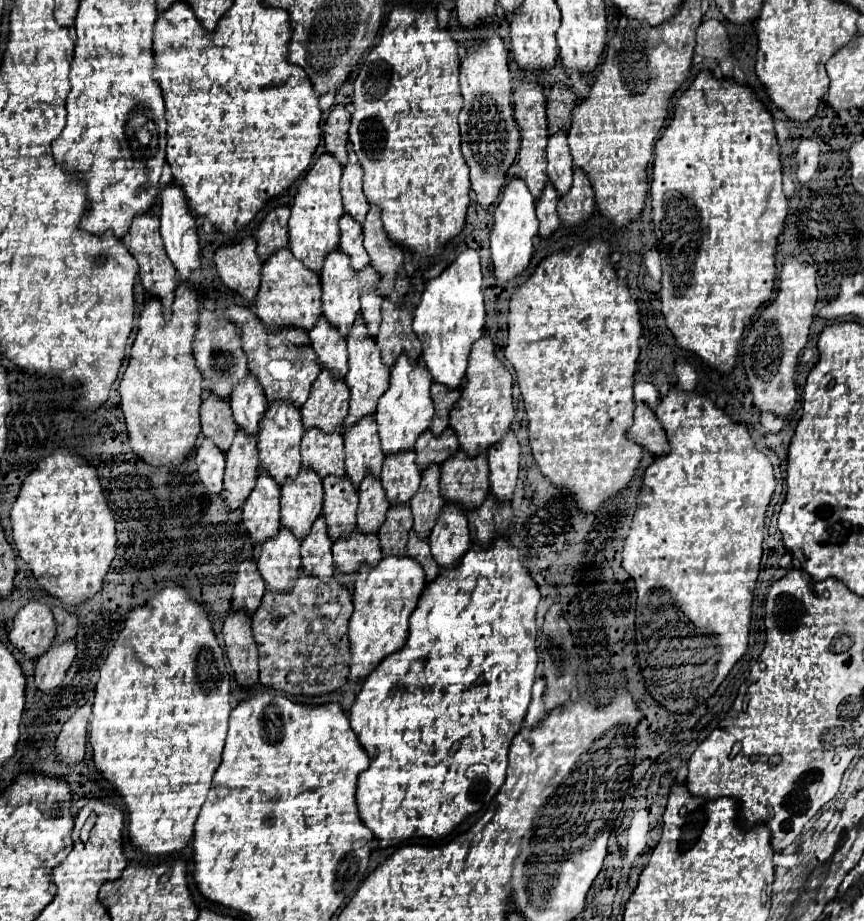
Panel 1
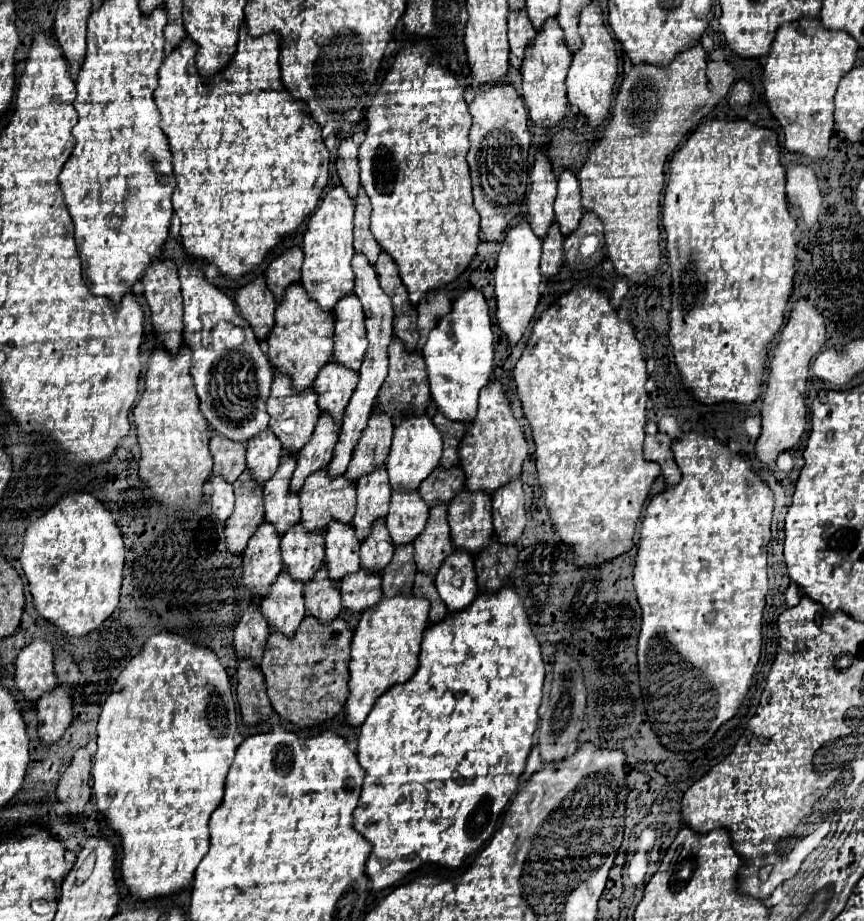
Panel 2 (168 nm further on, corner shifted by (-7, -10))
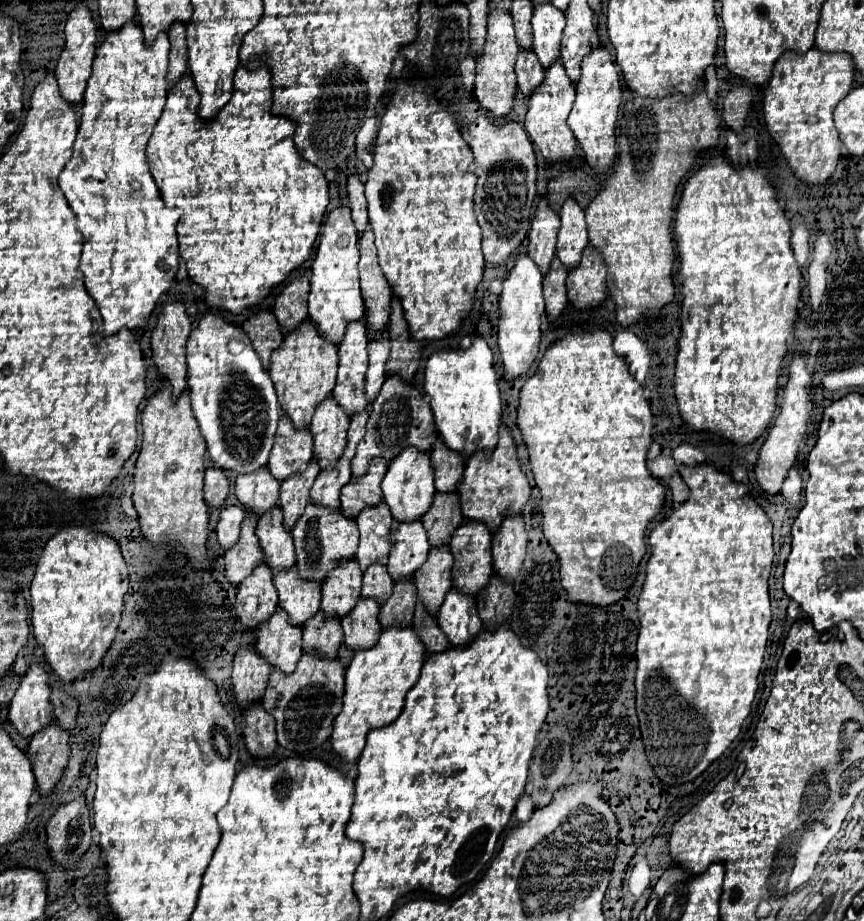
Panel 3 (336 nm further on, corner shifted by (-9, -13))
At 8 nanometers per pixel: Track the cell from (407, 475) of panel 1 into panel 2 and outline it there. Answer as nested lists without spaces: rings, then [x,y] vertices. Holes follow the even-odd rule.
[[[393,492],[387,516],[387,530],[395,546],[411,544],[425,528],[429,508],[419,492]]]

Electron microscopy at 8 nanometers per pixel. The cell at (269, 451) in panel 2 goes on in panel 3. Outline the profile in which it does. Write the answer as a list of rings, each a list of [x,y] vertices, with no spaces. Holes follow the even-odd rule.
[[[261,467],[251,475],[237,475],[235,495],[243,507],[249,507],[257,515],[263,515],[267,509],[279,503],[279,487],[279,479],[275,479],[271,471],[267,471],[267,467]]]

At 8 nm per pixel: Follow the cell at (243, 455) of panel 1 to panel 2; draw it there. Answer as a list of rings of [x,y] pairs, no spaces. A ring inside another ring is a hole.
[[[249,470],[235,484],[235,512],[225,524],[225,542],[231,554],[243,554],[249,538],[263,522],[263,488],[253,482]]]

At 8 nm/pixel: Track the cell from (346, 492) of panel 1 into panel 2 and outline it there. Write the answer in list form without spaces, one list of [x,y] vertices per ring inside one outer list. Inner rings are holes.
[[[329,524],[325,534],[325,566],[333,582],[359,570],[359,540],[351,526]]]

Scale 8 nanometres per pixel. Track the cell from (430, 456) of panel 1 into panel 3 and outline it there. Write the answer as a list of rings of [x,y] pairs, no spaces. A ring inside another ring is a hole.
[[[435,493],[435,499],[427,513],[423,515],[423,525],[429,535],[431,545],[449,543],[453,531],[461,525],[463,513],[461,513],[461,499],[459,493]]]

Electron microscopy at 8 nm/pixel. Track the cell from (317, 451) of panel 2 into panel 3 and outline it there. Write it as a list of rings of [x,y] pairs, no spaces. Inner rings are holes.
[[[311,459],[311,463],[307,465],[307,471],[303,471],[303,475],[291,475],[291,479],[285,479],[281,483],[279,505],[283,509],[287,527],[293,527],[295,521],[303,515],[303,509],[309,501],[309,491],[319,473],[321,473],[319,461]]]

